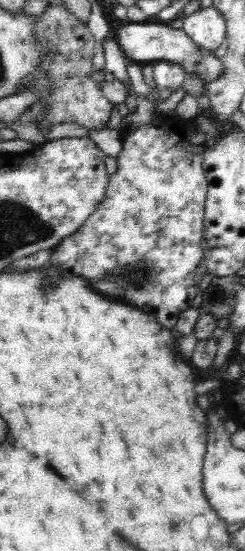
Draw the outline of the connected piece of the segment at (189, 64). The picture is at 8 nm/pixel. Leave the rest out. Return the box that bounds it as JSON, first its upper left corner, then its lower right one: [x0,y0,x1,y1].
[118,22,222,83]

